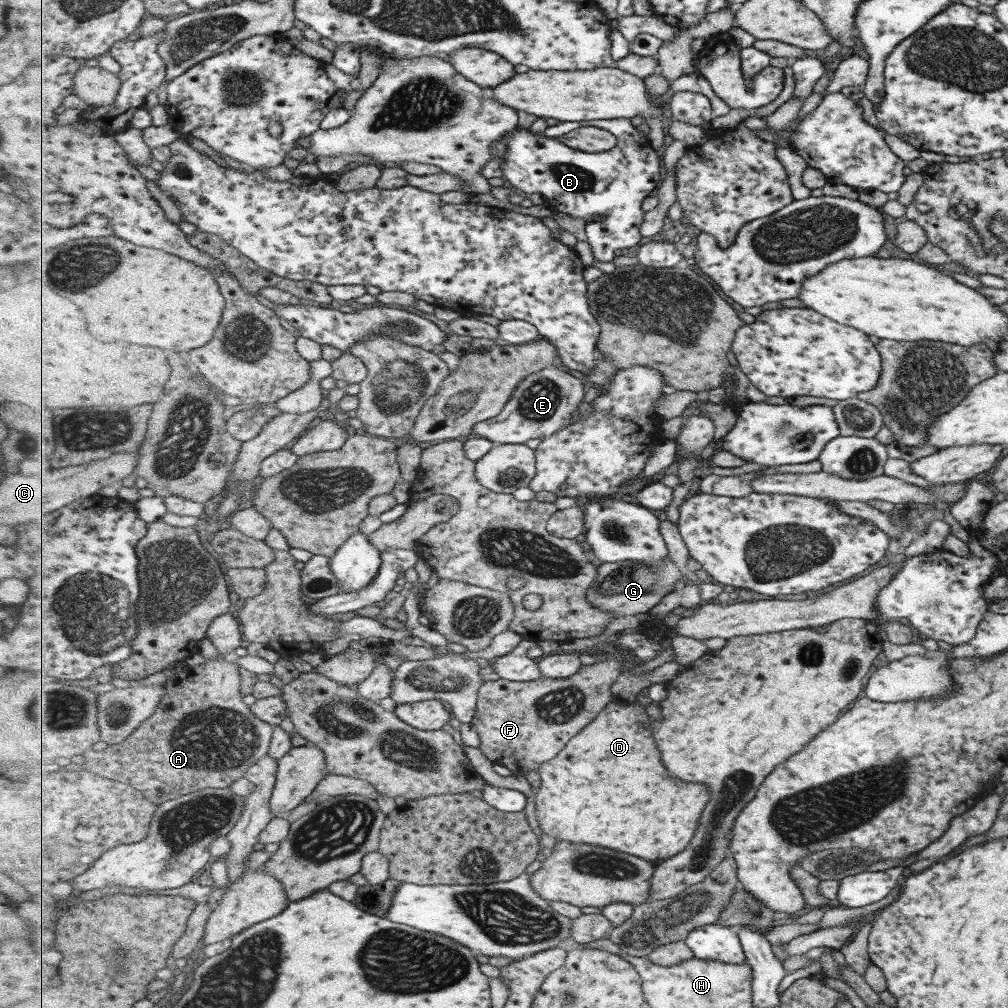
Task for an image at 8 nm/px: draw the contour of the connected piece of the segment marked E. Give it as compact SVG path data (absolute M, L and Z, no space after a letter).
M558 364L543 368L543 370L525 377L519 388L515 389L514 396L511 397L503 412L489 420L478 422L475 425L474 433L491 439L496 445L502 443L525 444L527 440L533 440L533 438L545 439L571 425L573 415L576 416L577 409L583 402L586 389L581 376L573 374Z

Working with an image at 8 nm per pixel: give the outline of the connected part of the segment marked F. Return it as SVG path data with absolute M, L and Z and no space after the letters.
M621 654L617 656L617 659L610 659L607 661L600 661L595 664L581 666L581 670L576 676L571 676L571 678L547 678L542 677L537 680L532 680L532 682L514 682L512 680L507 680L505 678L497 679L493 682L486 680L483 684L483 687L480 689L480 694L478 698L478 708L476 710L475 717L472 721L472 726L476 729L478 736L480 738L480 746L479 749L484 754L486 758L496 764L500 764L509 768L513 774L517 776L525 776L529 770L535 770L536 772L540 772L543 764L546 764L547 761L553 760L553 758L558 757L560 753L564 749L566 749L567 744L574 738L577 737L583 729L587 728L587 725L594 722L600 713L611 702L615 701L614 695L612 694L612 690L614 687L614 683L620 678L620 675L627 668L627 664L625 660L628 660L628 654Z

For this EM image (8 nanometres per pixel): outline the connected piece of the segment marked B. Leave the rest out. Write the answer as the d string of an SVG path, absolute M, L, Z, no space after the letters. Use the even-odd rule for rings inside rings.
M629 118L611 120L583 120L581 122L559 122L547 127L543 134L533 134L529 128L517 128L503 136L506 139L507 150L501 158L502 178L508 180L517 192L525 195L539 194L545 199L545 204L555 212L562 212L571 218L582 218L586 223L587 242L594 253L594 260L613 262L617 250L637 246L642 236L642 225L646 222L643 210L645 198L656 194L657 188L664 176L661 151L653 149L647 137L641 136L635 124ZM595 126L611 131L617 136L617 146L607 152L589 153L567 146L561 137L577 128Z

